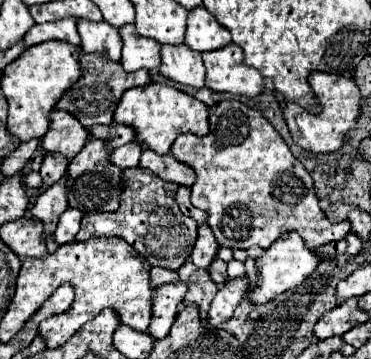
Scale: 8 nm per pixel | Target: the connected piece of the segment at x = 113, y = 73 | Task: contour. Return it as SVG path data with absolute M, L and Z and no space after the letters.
M82 53L80 63L82 63L82 73L84 75L76 83L76 87L66 91L66 95L60 99L56 109L64 109L64 111L76 115L76 119L80 119L80 123L88 129L92 125L98 125L98 123L100 125L110 125L114 121L114 111L116 111L124 91L128 91L130 87L150 83L150 73L146 69L128 73L128 71L122 69L120 63L108 59L106 55L100 55L100 53Z

